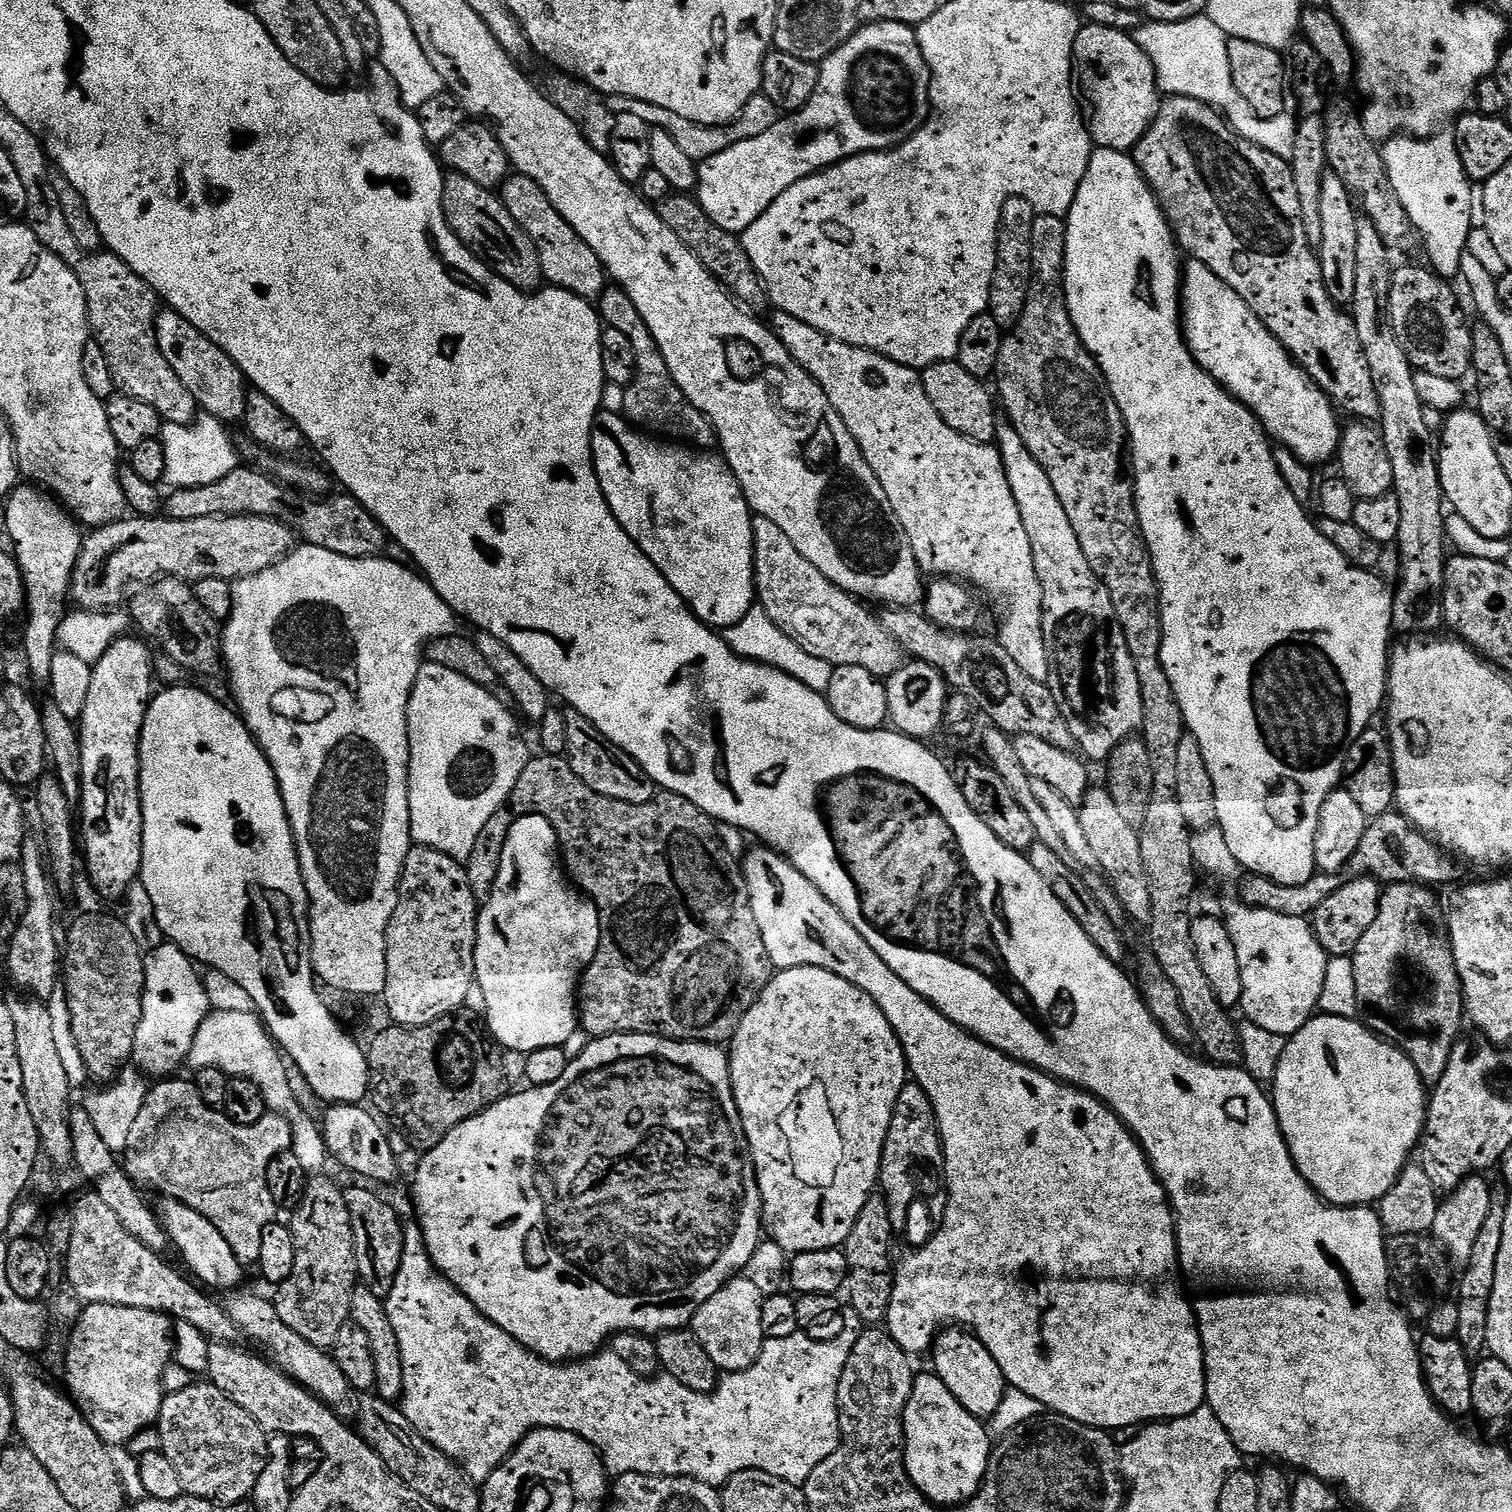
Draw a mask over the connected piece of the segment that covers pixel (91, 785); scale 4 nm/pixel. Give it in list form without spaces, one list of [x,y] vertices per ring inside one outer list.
[[[125,634],[115,640],[102,654],[102,658],[92,665],[90,691],[86,697],[86,710],[80,716],[78,727],[80,730],[80,745],[82,746],[82,782],[80,783],[80,799],[78,801],[78,840],[82,845],[82,860],[88,864],[88,876],[92,884],[108,900],[116,900],[125,895],[128,887],[137,883],[140,867],[142,866],[142,838],[144,837],[144,819],[142,818],[142,802],[140,801],[140,735],[144,729],[144,719],[148,713],[148,705],[152,703],[154,687],[152,688],[152,652],[143,639],[131,640],[131,635]]]

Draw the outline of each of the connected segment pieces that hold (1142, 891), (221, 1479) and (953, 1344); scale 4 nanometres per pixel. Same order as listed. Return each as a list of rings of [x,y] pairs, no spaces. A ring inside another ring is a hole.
[[[1089,787],[1084,800],[1079,804],[1078,811],[1082,830],[1094,850],[1097,867],[1103,872],[1112,886],[1116,897],[1122,902],[1125,913],[1132,916],[1144,926],[1152,923],[1152,907],[1150,906],[1150,882],[1146,874],[1146,866],[1142,862],[1142,846],[1137,825],[1126,822],[1125,816],[1118,811],[1114,798],[1110,798],[1107,787]]]
[[[194,1382],[184,1390],[169,1392],[165,1395],[160,1411],[158,1429],[160,1428],[159,1451],[174,1462],[178,1474],[182,1477],[182,1486],[189,1496],[197,1496],[203,1500],[216,1500],[223,1492],[232,1488],[231,1499],[236,1502],[244,1502],[251,1497],[258,1478],[262,1478],[262,1470],[266,1470],[268,1461],[269,1433],[242,1406],[234,1403],[228,1395],[211,1382]]]
[[[948,1326],[937,1335],[931,1349],[934,1374],[946,1382],[946,1390],[970,1410],[981,1422],[987,1421],[1002,1403],[1006,1381],[1002,1366],[994,1362],[994,1354],[976,1337],[976,1333],[963,1326]]]

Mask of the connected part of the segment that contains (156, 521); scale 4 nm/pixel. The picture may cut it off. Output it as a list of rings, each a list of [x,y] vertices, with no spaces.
[[[164,514],[133,515],[115,520],[113,524],[105,524],[103,528],[89,531],[84,536],[84,545],[80,548],[72,575],[70,596],[73,601],[76,599],[75,607],[86,612],[116,610],[124,600],[124,591],[135,580],[140,586],[165,576],[189,582],[202,578],[235,582],[274,566],[293,547],[292,529],[280,520],[265,516],[173,520]]]

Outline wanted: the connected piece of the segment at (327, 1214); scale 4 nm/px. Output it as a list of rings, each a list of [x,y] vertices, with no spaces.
[[[316,1174],[309,1179],[304,1197],[291,1213],[290,1227],[296,1251],[294,1274],[278,1285],[280,1293],[274,1296],[274,1303],[278,1318],[282,1318],[290,1330],[302,1334],[306,1342],[328,1350],[334,1338],[338,1338],[338,1330],[349,1323],[358,1273],[352,1215],[346,1206],[345,1189],[326,1177]]]

